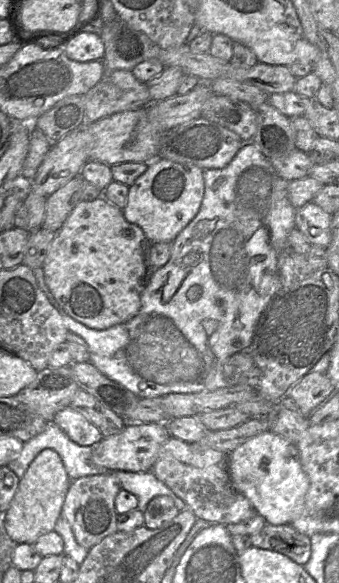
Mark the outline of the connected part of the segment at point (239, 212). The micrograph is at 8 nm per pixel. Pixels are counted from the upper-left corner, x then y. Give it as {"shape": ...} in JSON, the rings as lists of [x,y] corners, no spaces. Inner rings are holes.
{"shape":[[[253,141],[243,142],[243,146],[226,167],[203,170],[203,179],[204,195],[197,215],[172,241],[171,255],[168,262],[154,269],[152,272],[147,286],[141,293],[141,308],[130,320],[105,330],[95,330],[85,326],[69,316],[55,300],[45,282],[43,268],[39,267],[33,270],[38,286],[44,292],[50,304],[59,313],[65,326],[70,332],[77,334],[86,342],[90,354],[89,362],[105,376],[121,384],[139,398],[162,397],[171,393],[198,393],[238,385],[239,378],[242,374],[238,372],[238,366],[230,381],[226,381],[223,376],[223,366],[226,360],[233,354],[249,350],[259,318],[272,299],[268,294],[261,294],[259,292],[259,287],[264,277],[262,263],[265,262],[270,255],[271,248],[274,248],[276,251],[281,250],[281,253],[289,250],[288,236],[291,230],[295,228],[295,216],[297,212],[297,209],[291,204],[288,197],[289,181],[277,173],[272,163],[263,155],[259,147]]]}

